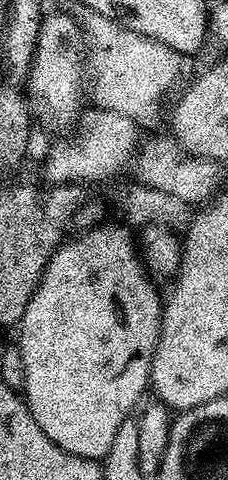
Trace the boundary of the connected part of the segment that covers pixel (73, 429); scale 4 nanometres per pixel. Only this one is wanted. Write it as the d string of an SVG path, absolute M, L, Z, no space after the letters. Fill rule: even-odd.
M101 222L99 226L88 229L93 229L93 231L86 232L81 239L70 240L71 238L69 238L56 248L56 252L45 265L40 283L36 286L32 300L26 305L24 316L21 317L18 324L18 330L20 330L18 358L24 366L22 395L28 404L28 412L32 414L34 421L42 429L42 433L46 433L46 437L50 437L50 441L54 441L54 445L58 445L71 455L97 461L103 460L112 450L114 437L118 433L122 421L126 421L133 414L136 404L145 398L147 391L144 390L149 390L152 359L156 355L154 340L156 340L156 334L160 332L156 320L156 294L152 292L152 287L148 287L148 283L144 283L144 275L140 275L140 267L136 267L136 260L132 259L134 235L128 232L130 230L127 226L120 226L117 223Z

